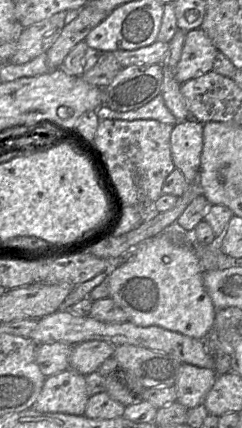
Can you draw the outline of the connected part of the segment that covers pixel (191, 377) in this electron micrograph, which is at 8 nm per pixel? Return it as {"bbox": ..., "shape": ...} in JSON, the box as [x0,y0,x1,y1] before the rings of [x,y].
{"bbox":[175,364,217,409],"shape":[[[182,364],[175,382],[177,402],[188,409],[202,404],[204,397],[213,387],[217,373],[212,369]]]}

